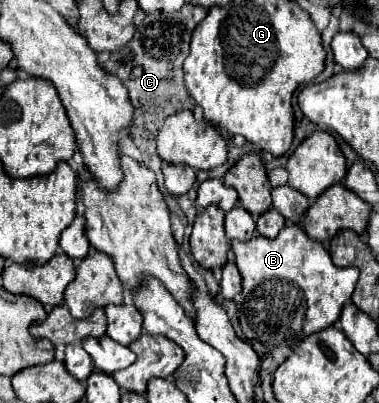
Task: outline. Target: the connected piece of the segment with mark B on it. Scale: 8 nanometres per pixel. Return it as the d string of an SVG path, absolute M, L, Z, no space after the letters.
M290 224L282 228L276 238L254 236L248 242L232 240L232 252L236 256L238 268L232 262L226 262L222 266L220 292L224 298L232 300L240 292L240 276L242 276L242 292L234 298L238 306L238 320L240 320L242 336L248 342L260 342L266 350L280 350L286 356L306 336L332 326L340 318L340 308L352 296L356 280L358 280L356 268L336 268L328 252L324 250L324 246L318 240L308 238L306 232L298 224Z

